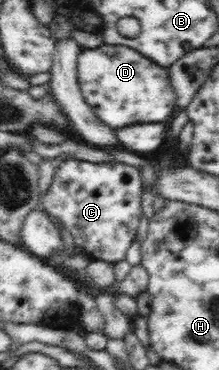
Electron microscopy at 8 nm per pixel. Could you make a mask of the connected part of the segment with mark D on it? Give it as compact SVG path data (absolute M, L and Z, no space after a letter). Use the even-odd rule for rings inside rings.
M102 44L96 49L82 50L77 58L77 81L86 104L113 130L136 123L162 123L177 107L176 93L170 84L169 69L162 68L130 47Z

